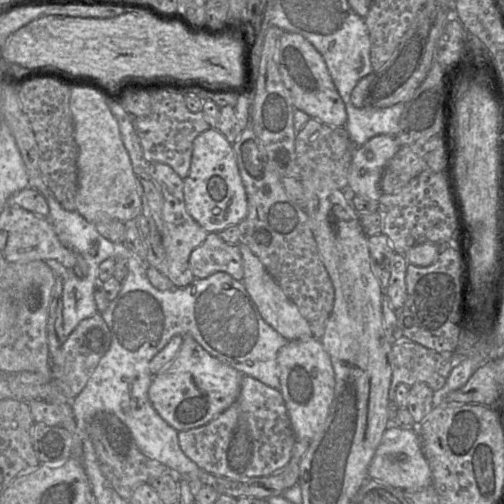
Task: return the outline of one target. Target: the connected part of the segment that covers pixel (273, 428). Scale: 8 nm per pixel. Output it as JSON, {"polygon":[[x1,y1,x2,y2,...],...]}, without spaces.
{"polygon":[[243,375,236,401,207,424,178,432,182,451,202,470,232,480,271,475,292,458,297,441,281,392]]}

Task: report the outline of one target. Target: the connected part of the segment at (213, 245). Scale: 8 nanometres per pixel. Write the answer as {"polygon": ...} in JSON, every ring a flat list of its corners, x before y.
{"polygon":[[209,233,205,241,191,252,189,267,197,279,224,272,241,281,244,275,240,247,226,243,217,233]]}

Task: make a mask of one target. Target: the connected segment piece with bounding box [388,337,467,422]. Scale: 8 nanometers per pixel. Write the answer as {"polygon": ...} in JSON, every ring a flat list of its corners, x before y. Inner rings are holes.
{"polygon":[[405,337,397,339,393,343,391,351,388,355,388,361,392,368,392,383,390,388,390,404,389,404,389,420,394,421,398,406,395,405,395,389,397,384,404,383,413,386,416,383,425,383,432,390,441,390,447,381,451,370,462,362,467,355,459,355,454,352,437,352,417,344]]}

